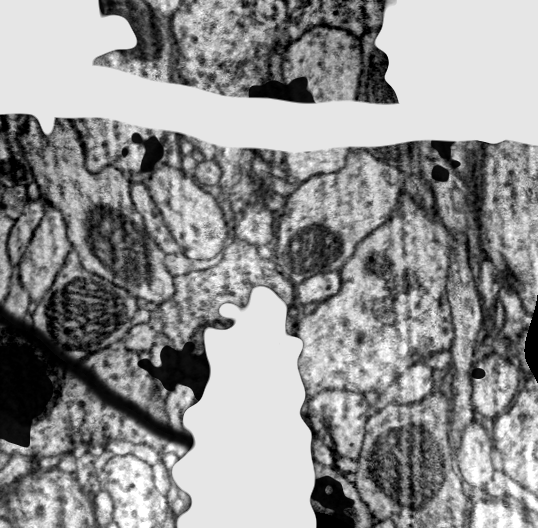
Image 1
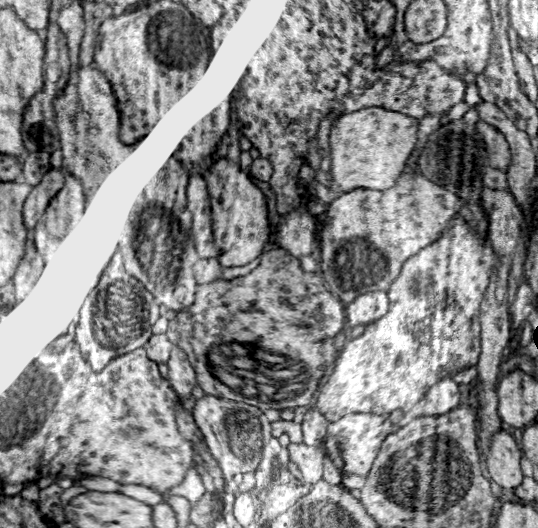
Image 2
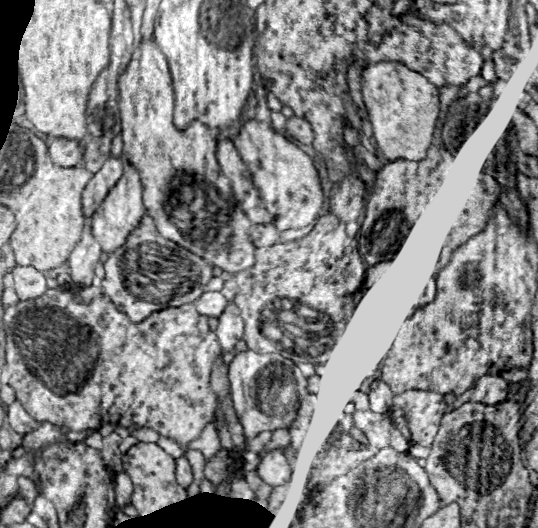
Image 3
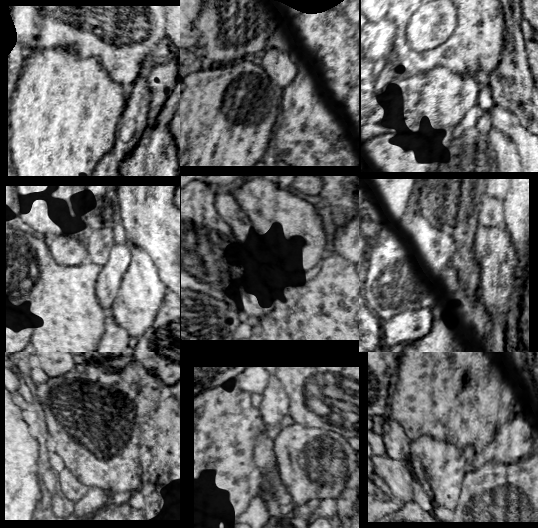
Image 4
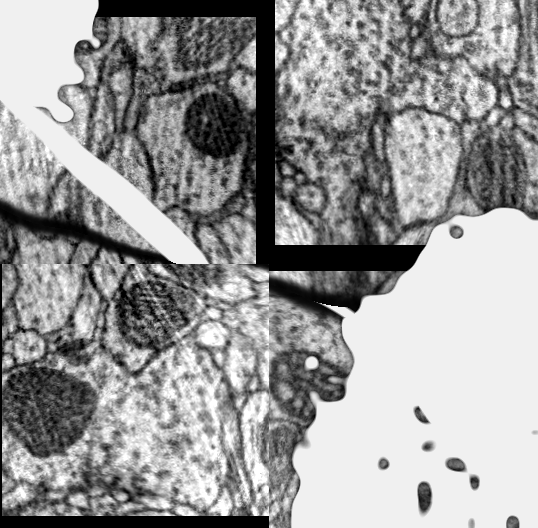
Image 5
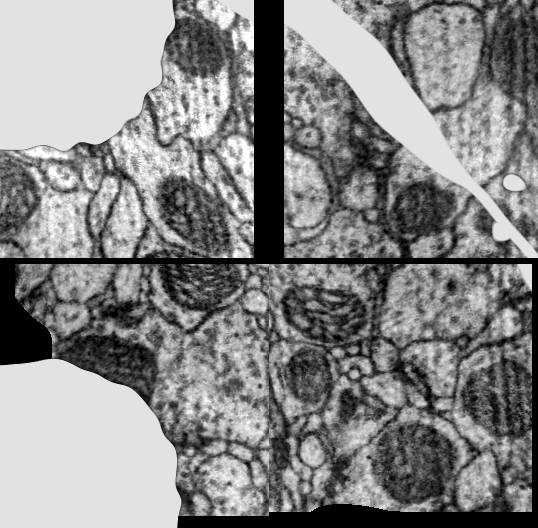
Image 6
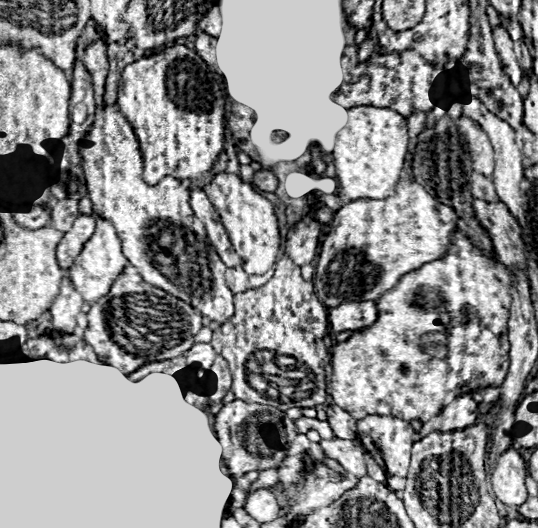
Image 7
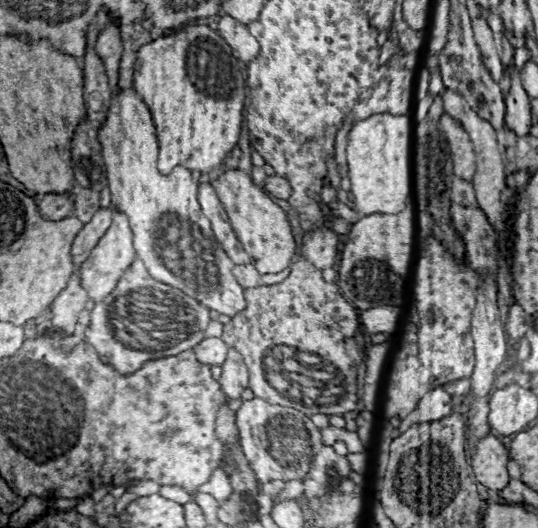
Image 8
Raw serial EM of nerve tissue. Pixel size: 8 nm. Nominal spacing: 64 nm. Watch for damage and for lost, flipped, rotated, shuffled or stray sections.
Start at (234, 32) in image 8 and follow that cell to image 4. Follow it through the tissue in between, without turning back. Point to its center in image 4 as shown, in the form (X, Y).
(277, 66)

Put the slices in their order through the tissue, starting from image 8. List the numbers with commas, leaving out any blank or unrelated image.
8, 7, 6, 5, 4, 3, 2, 1

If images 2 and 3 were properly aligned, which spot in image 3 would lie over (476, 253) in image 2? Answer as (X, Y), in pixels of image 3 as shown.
(523, 249)

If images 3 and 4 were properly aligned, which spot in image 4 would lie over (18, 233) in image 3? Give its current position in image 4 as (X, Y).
(40, 334)

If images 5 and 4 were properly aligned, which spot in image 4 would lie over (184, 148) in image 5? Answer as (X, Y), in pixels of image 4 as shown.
(214, 122)

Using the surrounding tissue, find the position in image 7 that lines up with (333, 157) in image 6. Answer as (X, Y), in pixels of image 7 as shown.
(287, 203)

